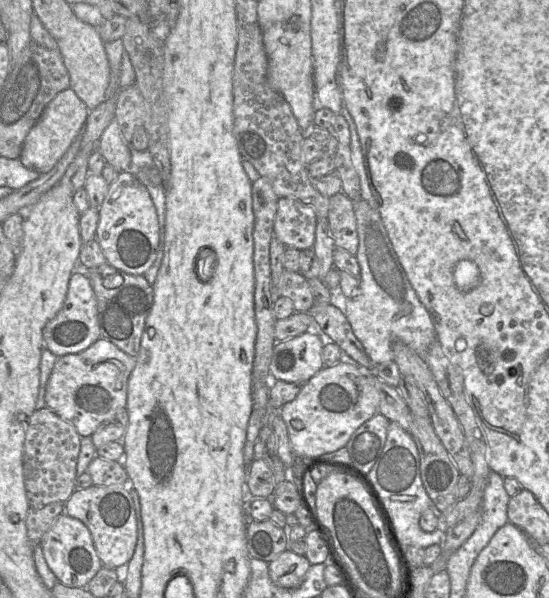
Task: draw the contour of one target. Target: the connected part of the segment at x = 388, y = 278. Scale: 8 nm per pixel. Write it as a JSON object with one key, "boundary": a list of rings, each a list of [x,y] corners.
{"boundary":[[[364,199],[353,201],[357,220],[360,285],[358,294],[346,298],[345,315],[373,366],[394,360],[392,345],[400,341],[425,356],[436,333],[431,316],[412,287],[395,251],[382,217]]]}

